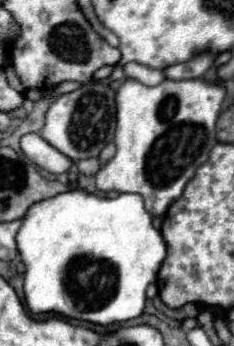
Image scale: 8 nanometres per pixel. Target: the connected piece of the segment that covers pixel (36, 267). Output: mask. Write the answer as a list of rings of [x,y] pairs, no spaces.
[[[69,190],[33,204],[17,232],[17,248],[25,264],[25,302],[33,314],[61,314],[101,326],[139,318],[145,308],[147,288],[157,282],[157,272],[167,256],[167,244],[153,226],[153,216],[143,208],[139,194],[101,198],[85,190]]]

